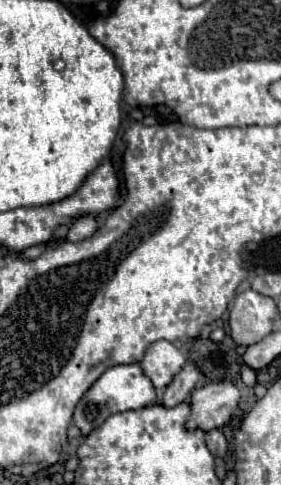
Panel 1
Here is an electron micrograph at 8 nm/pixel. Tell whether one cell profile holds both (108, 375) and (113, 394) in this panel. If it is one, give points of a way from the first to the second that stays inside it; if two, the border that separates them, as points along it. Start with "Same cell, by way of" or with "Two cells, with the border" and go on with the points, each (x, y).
Same cell, by way of (112, 385)

